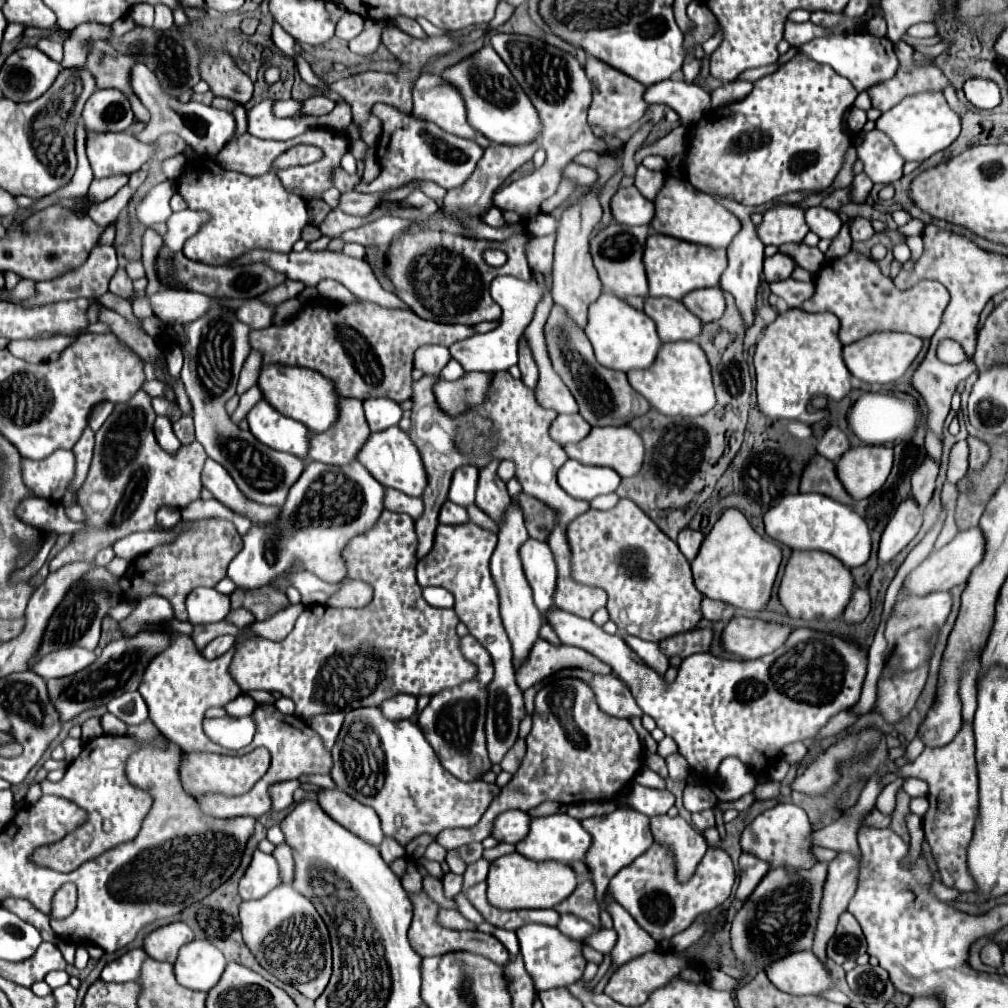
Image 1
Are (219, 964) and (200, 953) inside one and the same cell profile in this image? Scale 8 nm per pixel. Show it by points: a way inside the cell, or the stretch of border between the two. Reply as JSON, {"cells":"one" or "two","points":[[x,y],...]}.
{"cells":"one","points":[[211,956]]}

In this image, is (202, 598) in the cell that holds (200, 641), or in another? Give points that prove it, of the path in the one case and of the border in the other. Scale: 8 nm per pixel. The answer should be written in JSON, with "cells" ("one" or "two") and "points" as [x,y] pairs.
{"cells":"two","points":[[194,626],[216,623],[227,618]]}

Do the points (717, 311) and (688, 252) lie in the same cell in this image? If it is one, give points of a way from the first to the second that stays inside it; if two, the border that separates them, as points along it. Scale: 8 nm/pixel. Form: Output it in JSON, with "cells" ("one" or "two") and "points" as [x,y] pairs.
{"cells":"two","points":[[682,300],[684,296],[687,296],[687,293],[694,292],[695,289],[699,290],[719,286]]}

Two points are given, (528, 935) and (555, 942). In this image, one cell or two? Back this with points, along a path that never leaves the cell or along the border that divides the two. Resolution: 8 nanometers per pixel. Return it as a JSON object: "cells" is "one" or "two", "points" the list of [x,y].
{"cells":"one","points":[[554,939]]}

